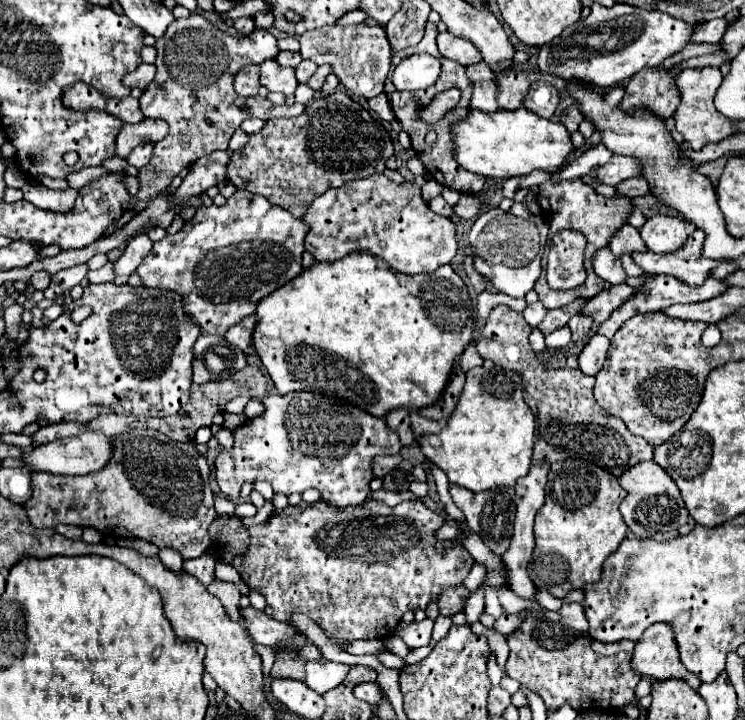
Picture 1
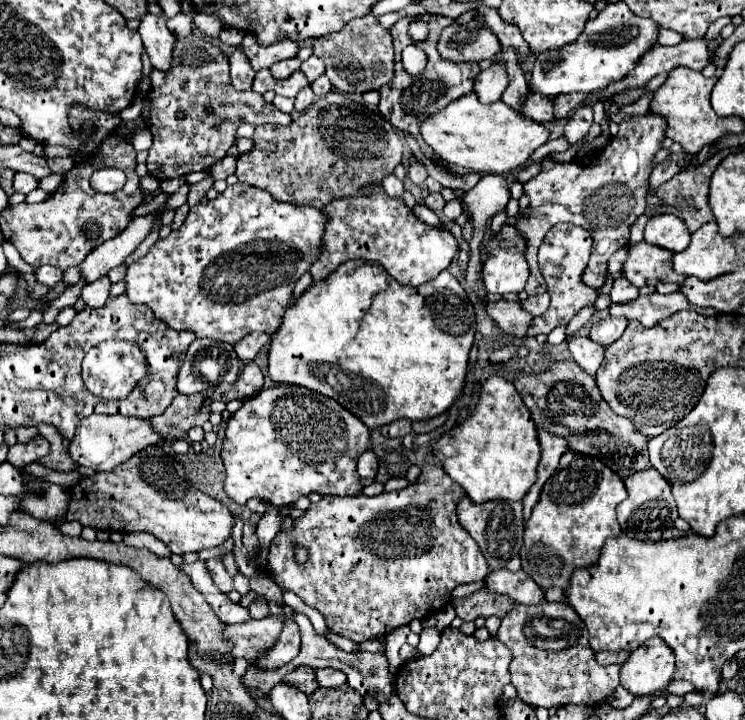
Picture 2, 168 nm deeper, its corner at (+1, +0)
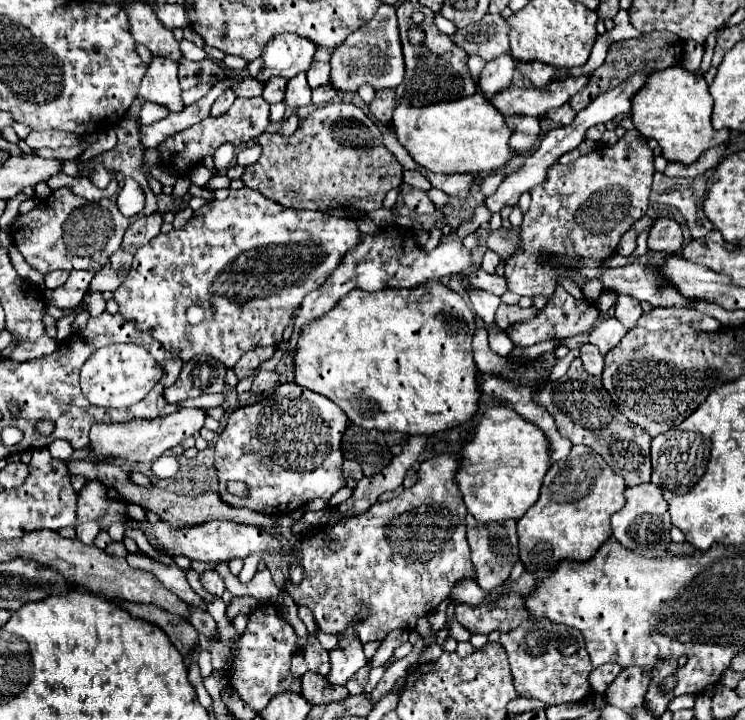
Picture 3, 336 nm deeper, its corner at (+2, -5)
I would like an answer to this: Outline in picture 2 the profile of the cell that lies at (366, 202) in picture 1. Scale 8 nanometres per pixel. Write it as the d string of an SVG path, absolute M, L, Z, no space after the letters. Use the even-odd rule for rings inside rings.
M369 188L367 196L357 196L355 200L333 200L323 212L329 212L325 256L309 270L313 280L325 280L347 260L365 260L383 266L399 284L421 286L447 270L459 250L457 240L447 230L423 224L403 200L389 198L383 188Z

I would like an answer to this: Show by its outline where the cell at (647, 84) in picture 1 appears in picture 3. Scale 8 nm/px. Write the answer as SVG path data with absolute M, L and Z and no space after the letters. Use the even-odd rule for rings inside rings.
M630 129L618 143L596 149L574 163L552 165L548 177L530 189L532 203L520 227L520 253L506 261L508 291L548 299L556 291L556 277L568 277L582 289L588 281L580 277L578 269L568 273L564 269L550 271L546 265L540 265L540 253L556 253L558 257L580 255L600 263L616 255L620 237L634 221L646 215L654 173L654 151L636 129Z

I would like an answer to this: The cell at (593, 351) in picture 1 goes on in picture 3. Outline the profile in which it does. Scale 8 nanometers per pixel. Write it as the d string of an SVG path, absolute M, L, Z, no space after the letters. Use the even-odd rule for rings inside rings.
M584 343L584 345L580 347L580 359L582 359L582 363L584 363L584 369L586 369L590 375L596 375L596 377L602 375L604 357L602 357L602 353L596 349L596 345Z

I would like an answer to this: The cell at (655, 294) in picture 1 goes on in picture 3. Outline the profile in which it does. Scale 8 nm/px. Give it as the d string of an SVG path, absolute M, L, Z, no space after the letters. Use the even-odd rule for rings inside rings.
M610 317L610 319L598 323L598 325L592 329L592 333L588 335L588 341L590 341L592 345L596 345L602 355L606 355L624 335L626 335L624 325L620 325L620 321L616 321L614 317Z

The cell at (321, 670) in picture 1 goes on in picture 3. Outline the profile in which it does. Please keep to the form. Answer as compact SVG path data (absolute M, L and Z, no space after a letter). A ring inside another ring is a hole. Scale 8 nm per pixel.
M348 629L340 637L340 647L330 651L330 663L332 669L328 673L328 683L330 685L346 685L346 681L368 661L362 651L362 643L354 637L352 629Z

